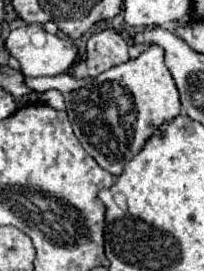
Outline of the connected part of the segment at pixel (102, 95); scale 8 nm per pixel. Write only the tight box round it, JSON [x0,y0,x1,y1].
[26,45,182,175]

